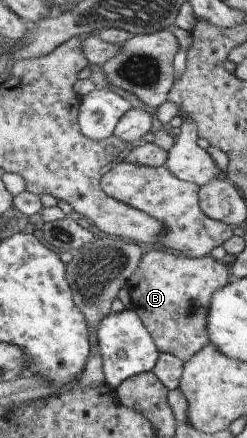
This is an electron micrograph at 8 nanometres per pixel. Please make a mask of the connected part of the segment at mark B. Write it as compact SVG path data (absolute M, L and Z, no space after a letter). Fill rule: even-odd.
M163 250L145 251L129 278L131 310L135 311L141 319L158 352L172 354L183 362L209 343L204 334L204 318L209 297L215 290L225 286L229 279L231 278L228 276L227 266L212 259L209 254L204 257L189 258L183 255L177 256L168 251L163 252Z

